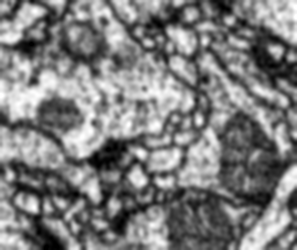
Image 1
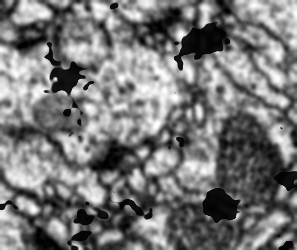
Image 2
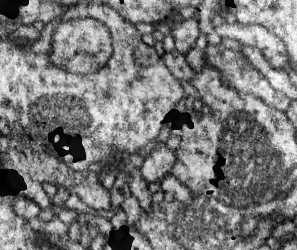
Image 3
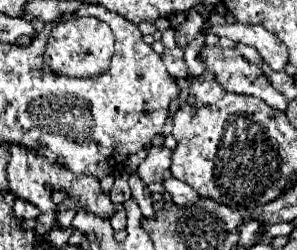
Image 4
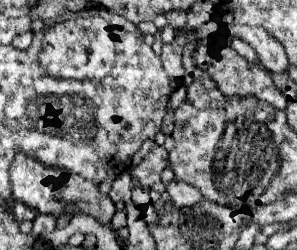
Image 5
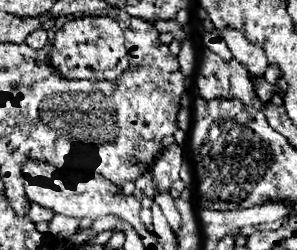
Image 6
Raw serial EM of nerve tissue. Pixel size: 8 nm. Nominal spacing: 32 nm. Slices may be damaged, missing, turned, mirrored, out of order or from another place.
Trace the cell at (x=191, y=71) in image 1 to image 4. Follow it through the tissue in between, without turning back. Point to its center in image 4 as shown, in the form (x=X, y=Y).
(x=173, y=57)

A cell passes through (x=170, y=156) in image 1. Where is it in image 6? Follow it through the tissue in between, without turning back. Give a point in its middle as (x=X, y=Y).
(x=168, y=169)

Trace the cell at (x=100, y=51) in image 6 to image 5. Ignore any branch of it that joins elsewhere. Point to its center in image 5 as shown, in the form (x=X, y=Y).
(x=81, y=48)

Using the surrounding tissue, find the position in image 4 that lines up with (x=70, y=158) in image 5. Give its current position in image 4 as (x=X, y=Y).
(x=70, y=158)

